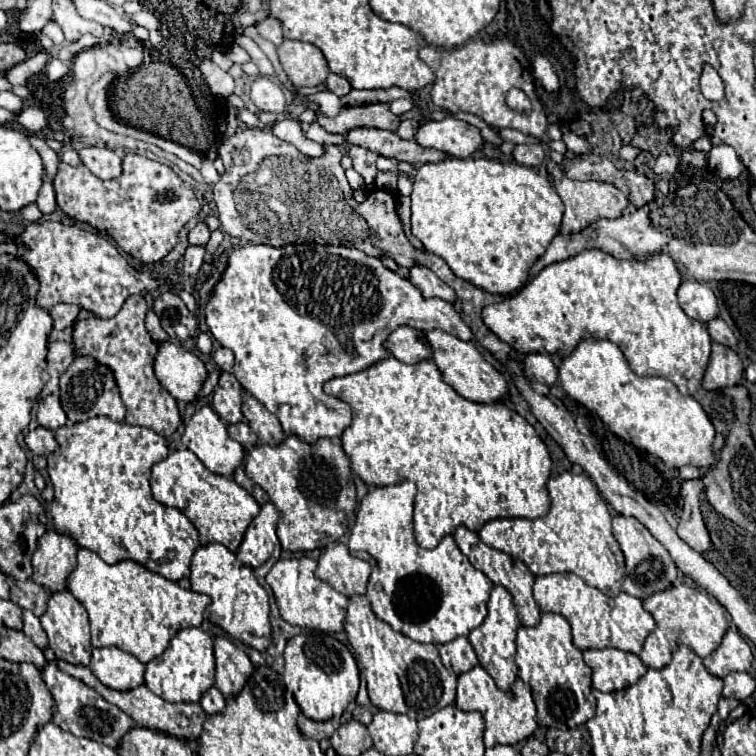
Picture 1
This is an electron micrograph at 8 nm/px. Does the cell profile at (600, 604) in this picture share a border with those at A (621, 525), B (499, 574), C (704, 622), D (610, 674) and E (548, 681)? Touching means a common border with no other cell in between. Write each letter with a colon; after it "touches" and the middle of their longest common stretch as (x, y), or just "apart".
A: touches (631, 594)
B: touches (533, 595)
C: touches (652, 630)
D: touches (614, 647)
E: touches (569, 626)

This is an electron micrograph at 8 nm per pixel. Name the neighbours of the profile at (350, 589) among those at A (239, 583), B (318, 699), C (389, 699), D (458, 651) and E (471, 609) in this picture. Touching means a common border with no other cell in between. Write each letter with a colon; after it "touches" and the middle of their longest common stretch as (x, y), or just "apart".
A: apart
B: apart
C: touches (356, 594)
D: apart
E: touches (363, 560)

